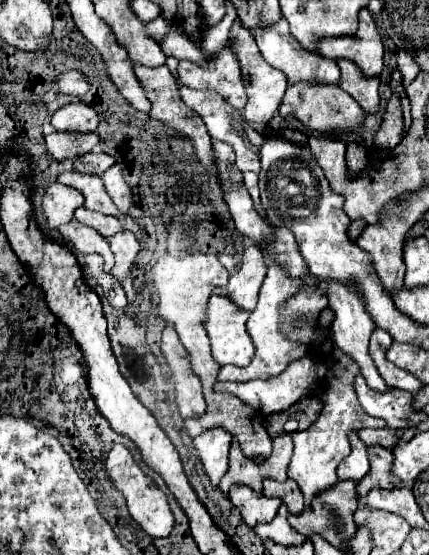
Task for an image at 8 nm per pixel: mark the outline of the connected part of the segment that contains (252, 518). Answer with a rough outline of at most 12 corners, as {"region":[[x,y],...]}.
{"region":[[232,487],[228,497],[244,523],[254,529],[272,521],[280,499]]}

